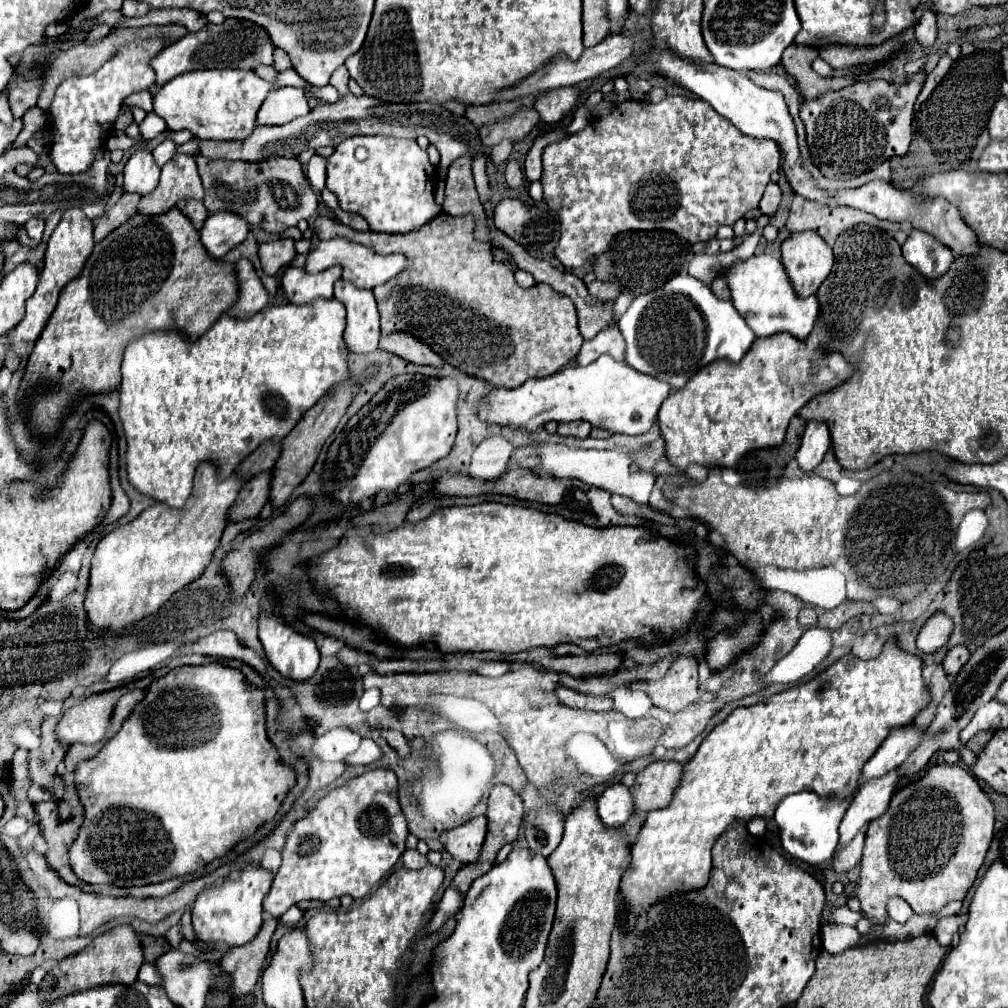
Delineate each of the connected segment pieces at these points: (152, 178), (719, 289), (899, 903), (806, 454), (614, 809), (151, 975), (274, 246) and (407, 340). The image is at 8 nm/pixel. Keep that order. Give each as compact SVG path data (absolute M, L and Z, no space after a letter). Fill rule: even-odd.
M136 151L124 167L124 191L148 195L156 189L160 167L154 163L150 151Z
M719 276L713 281L711 290L720 299L730 299L730 290L726 285L726 279L724 276Z
M894 897L894 899L888 901L888 915L890 915L890 919L894 919L898 923L906 923L914 913L912 913L910 905L904 899Z
M810 421L802 437L802 445L796 453L796 463L802 471L814 471L830 449L830 433L822 421Z
M612 783L598 797L598 817L604 823L604 827L620 827L630 819L632 813L632 793L620 783Z
M144 963L138 971L138 981L146 983L146 985L160 985L160 975L158 971L154 969L152 963Z
M278 239L278 241L270 241L270 243L262 243L258 249L260 255L260 263L266 275L276 275L278 269L286 267L294 257L294 241L292 239Z
M392 333L388 337L380 339L380 349L402 357L408 363L414 365L430 365L430 367L442 367L444 361L424 343L418 339L412 339L404 333Z

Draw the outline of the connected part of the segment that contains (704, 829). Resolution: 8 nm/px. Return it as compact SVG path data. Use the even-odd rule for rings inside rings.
M890 639L876 659L862 661L854 655L842 657L804 685L794 685L754 707L734 709L726 721L714 727L698 747L696 755L684 765L680 785L674 789L670 805L646 815L634 845L630 847L632 863L620 883L624 903L636 915L642 915L654 903L680 895L680 891L688 893L706 887L712 869L710 851L714 841L734 827L736 821L748 823L754 817L766 819L766 829L778 833L772 819L774 809L790 793L812 791L822 797L834 795L836 799L854 795L864 763L876 753L890 729L908 725L928 705L928 699L930 695L922 681L922 659L902 651L896 641Z

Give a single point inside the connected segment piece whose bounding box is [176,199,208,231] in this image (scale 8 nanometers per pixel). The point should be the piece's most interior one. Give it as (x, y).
(195, 211)

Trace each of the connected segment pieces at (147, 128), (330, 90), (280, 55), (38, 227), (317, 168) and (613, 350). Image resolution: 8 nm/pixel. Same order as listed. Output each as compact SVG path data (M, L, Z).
M148 113L146 119L140 123L140 135L142 135L142 139L146 139L146 141L158 137L162 131L166 131L166 123L164 123L164 119L158 117L156 113Z
M328 85L328 87L312 87L310 93L312 93L314 97L318 97L318 99L326 101L326 103L336 103L336 101L340 99L340 93L338 93L332 85Z
M276 49L276 51L274 51L274 63L272 63L272 67L274 67L276 71L286 71L286 69L292 67L292 63L290 63L288 55L284 55L284 51Z
M38 217L30 219L28 223L24 223L24 227L26 227L26 233L32 241L36 241L36 243L42 241L42 231L44 231L44 221L42 219L38 219Z
M314 155L306 167L306 177L316 191L322 191L326 185L326 157Z
M610 325L610 327L602 329L594 339L584 341L576 361L578 361L578 365L588 365L588 363L592 363L596 357L600 357L604 353L612 355L616 361L624 361L624 351L626 351L624 337L620 335L616 325Z

